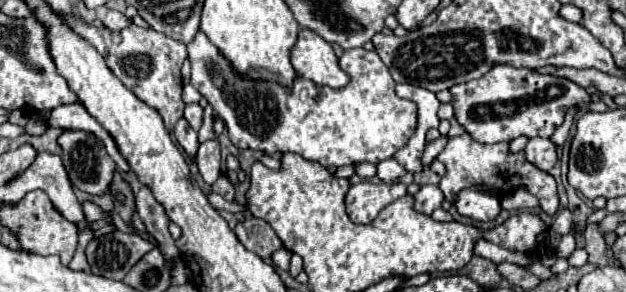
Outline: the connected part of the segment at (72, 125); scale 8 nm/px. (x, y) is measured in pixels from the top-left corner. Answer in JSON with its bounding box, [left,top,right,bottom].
[48,103,128,171]

